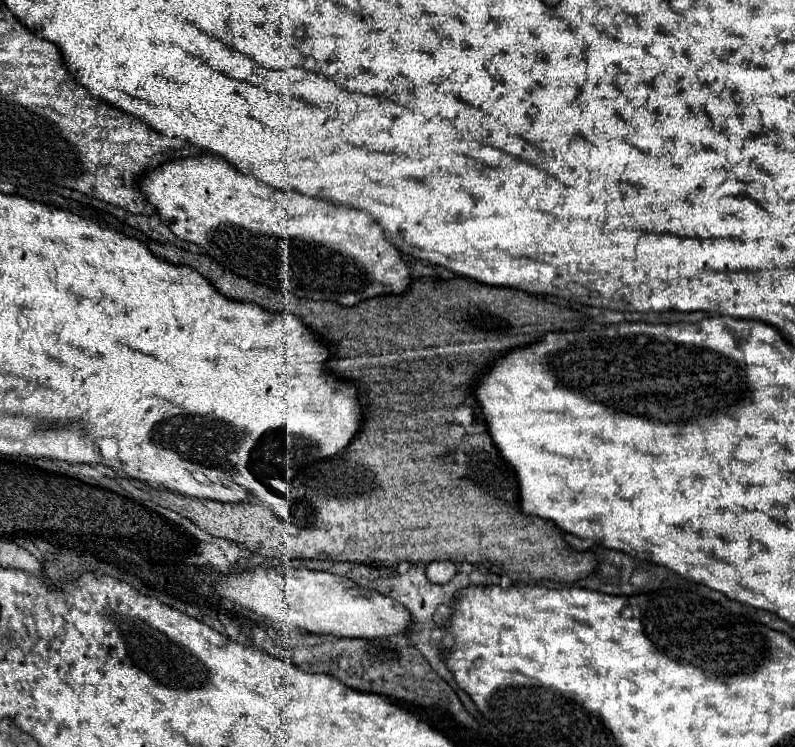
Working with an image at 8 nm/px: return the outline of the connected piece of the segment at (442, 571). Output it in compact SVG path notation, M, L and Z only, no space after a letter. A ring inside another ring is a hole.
M430 562L426 566L426 576L434 584L446 584L454 578L456 566L452 562Z

